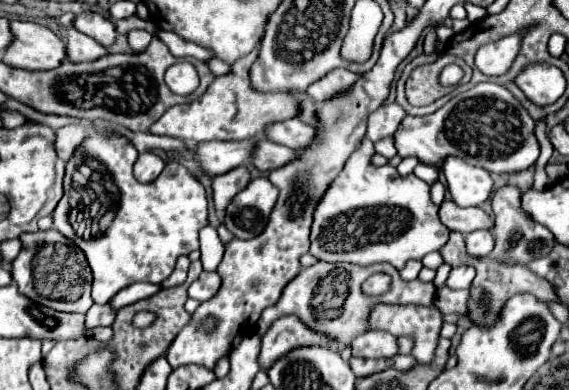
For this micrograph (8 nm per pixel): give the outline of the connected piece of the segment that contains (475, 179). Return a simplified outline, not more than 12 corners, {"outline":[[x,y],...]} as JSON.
{"outline":[[459,157],[443,163],[459,207],[493,193],[491,173]]}

